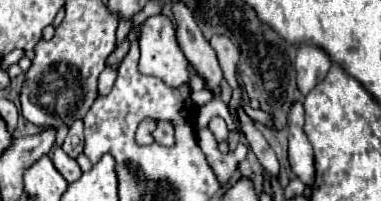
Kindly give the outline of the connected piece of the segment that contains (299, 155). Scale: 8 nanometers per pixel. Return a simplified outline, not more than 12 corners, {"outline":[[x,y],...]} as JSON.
{"outline":[[304,107],[288,117],[288,161],[294,175],[314,183],[314,151],[304,133]]}

